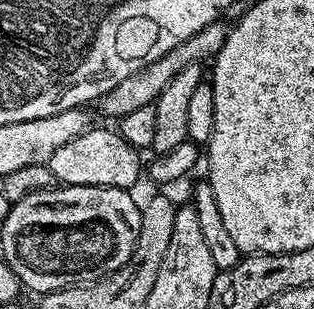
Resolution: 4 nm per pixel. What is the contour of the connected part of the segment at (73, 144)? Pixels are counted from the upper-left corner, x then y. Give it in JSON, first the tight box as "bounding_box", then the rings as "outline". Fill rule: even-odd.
{"bounding_box":[46,128,141,191],"outline":[[[92,128],[77,136],[77,140],[69,140],[69,144],[57,148],[57,152],[49,156],[46,166],[49,172],[53,172],[56,183],[64,186],[104,186],[130,191],[139,174],[141,178],[139,156],[140,151],[130,146],[119,134],[118,129]]]}

